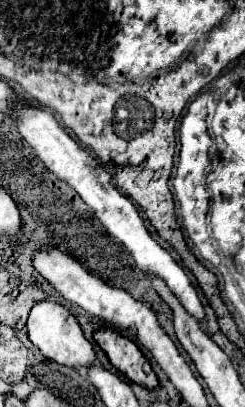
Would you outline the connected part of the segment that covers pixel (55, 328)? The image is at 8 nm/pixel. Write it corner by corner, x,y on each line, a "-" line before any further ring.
40,300
32,306
30,316
28,316
28,336
32,340
34,346
40,348
40,352
50,358
56,360
58,364
64,366
90,366
96,358
92,344
84,338
78,320
60,304
56,302
48,302
48,300

